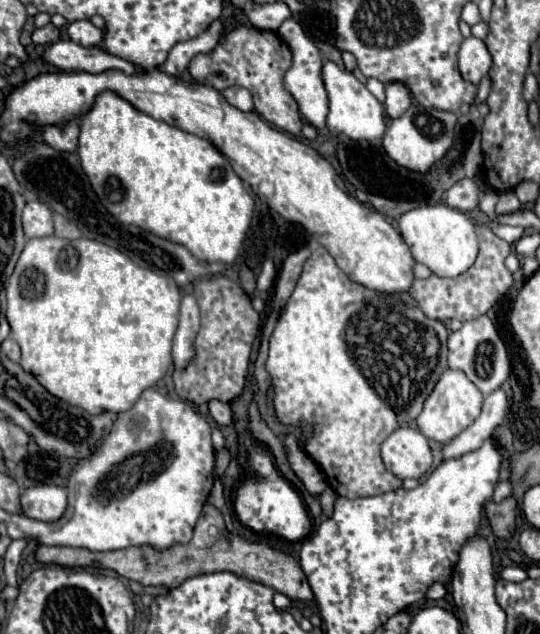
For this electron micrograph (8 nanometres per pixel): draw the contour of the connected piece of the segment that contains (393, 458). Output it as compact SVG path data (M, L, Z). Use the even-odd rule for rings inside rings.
M402 425L382 443L382 461L398 479L420 479L432 465L432 451L418 429Z

